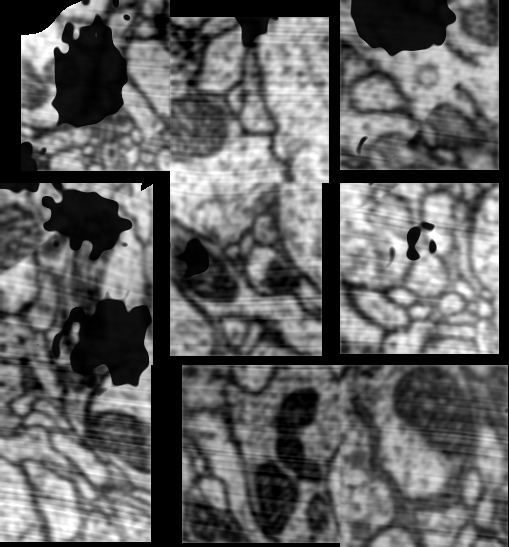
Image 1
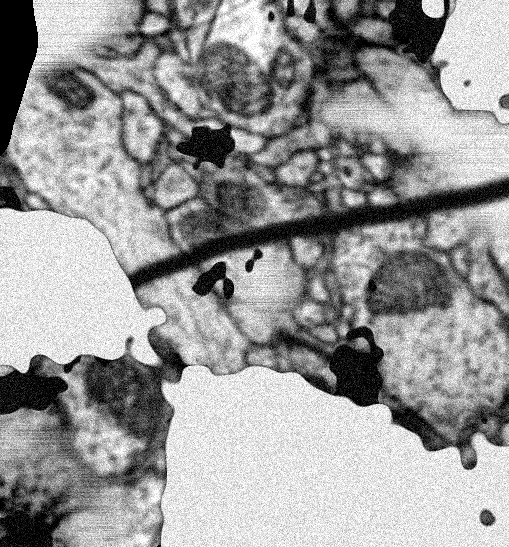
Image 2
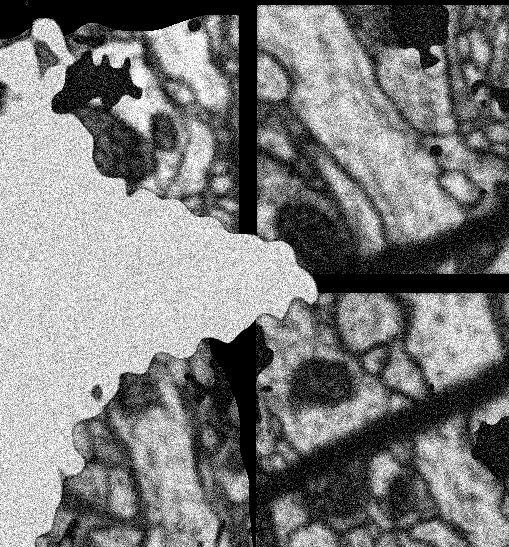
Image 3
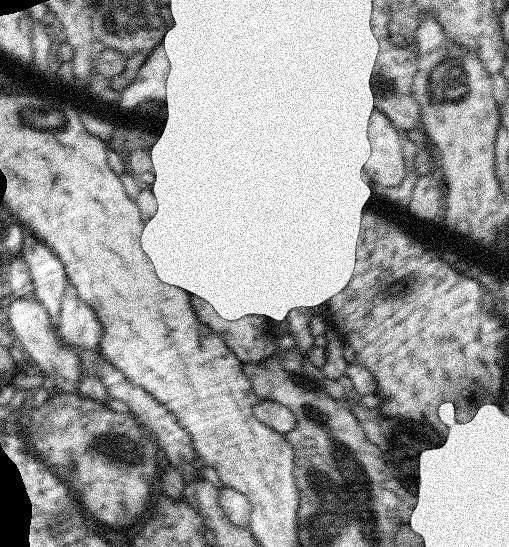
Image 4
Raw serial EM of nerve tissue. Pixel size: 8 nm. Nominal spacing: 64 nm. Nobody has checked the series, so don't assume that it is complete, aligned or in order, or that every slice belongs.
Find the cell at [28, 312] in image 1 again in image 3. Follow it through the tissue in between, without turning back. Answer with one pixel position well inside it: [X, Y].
[106, 452]

